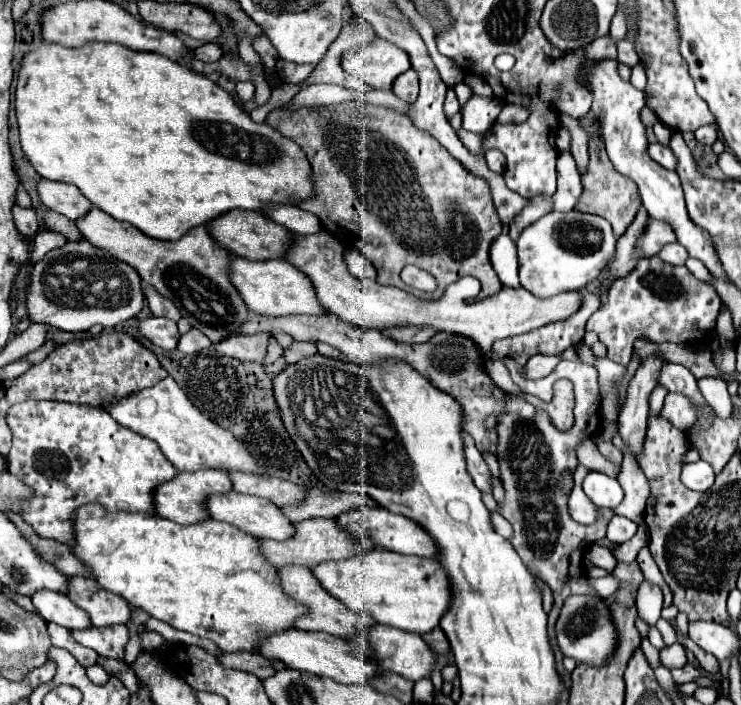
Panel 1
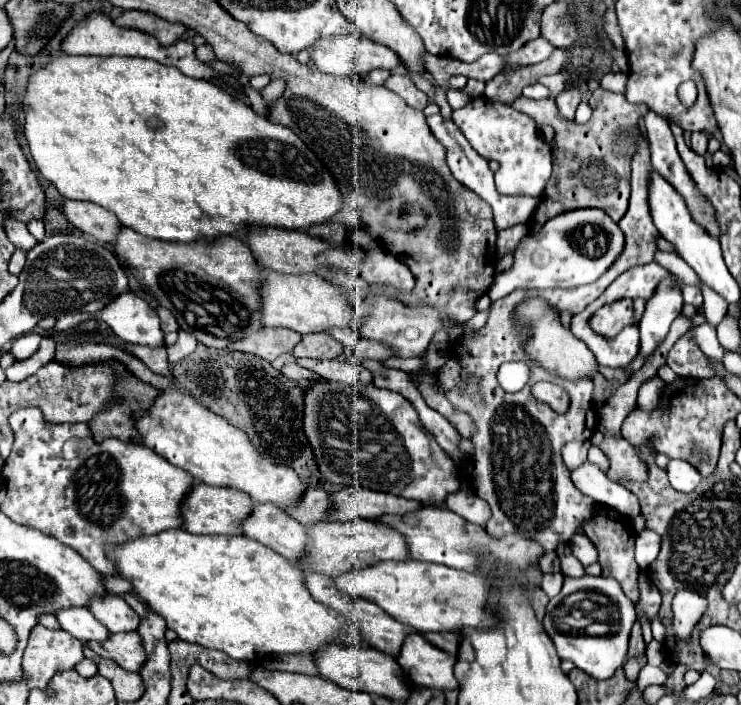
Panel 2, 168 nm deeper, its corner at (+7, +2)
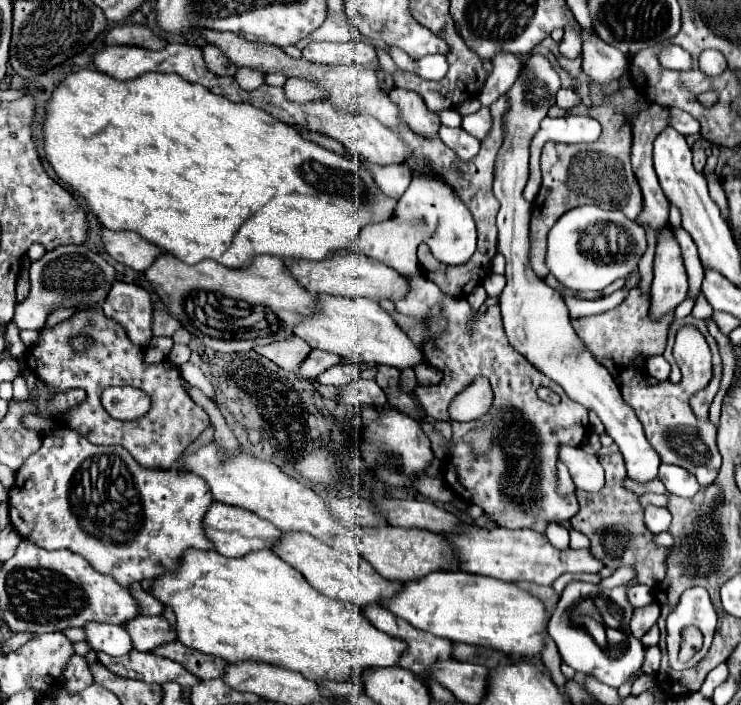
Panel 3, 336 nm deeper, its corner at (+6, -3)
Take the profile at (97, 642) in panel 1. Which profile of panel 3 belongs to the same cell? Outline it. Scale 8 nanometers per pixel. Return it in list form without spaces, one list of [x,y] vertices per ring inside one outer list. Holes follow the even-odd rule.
[[[137,649],[129,651],[123,657],[109,657],[105,653],[97,653],[97,659],[115,675],[127,679],[139,679],[145,683],[177,681],[181,687],[189,689],[199,681],[195,675],[189,675],[189,671],[185,671],[177,661]]]

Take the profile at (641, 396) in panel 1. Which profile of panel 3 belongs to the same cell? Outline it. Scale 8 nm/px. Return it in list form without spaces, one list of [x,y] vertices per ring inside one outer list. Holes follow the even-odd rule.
[[[669,229],[669,241],[661,241],[657,237],[657,253],[655,253],[655,277],[651,287],[651,307],[649,315],[659,319],[679,307],[687,297],[687,273],[681,261],[681,251],[677,241],[673,239],[673,231]]]

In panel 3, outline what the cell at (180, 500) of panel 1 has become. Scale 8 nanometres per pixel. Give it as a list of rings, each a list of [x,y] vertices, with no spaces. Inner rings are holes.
[[[213,501],[209,511],[205,513],[203,527],[205,527],[205,537],[213,543],[215,551],[225,555],[225,557],[241,557],[241,555],[247,555],[251,551],[267,549],[281,535],[281,531],[275,525],[257,517],[255,513],[241,509],[241,507],[217,503],[217,501]]]

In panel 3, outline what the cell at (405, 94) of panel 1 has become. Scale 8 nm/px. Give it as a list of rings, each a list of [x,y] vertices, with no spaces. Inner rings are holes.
[[[393,87],[389,91],[389,97],[399,105],[405,125],[409,125],[415,133],[425,135],[425,137],[437,135],[441,121],[439,121],[437,113],[427,109],[423,97],[419,97],[415,91],[401,89],[401,87]]]

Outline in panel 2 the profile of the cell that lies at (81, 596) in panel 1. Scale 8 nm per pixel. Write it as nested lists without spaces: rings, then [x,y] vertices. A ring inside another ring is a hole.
[[[118,594],[96,598],[92,600],[88,608],[114,634],[116,632],[136,632],[140,626],[140,616]]]

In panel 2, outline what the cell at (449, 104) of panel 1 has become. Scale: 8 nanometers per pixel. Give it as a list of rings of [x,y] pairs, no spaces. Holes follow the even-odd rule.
[[[456,89],[448,90],[446,99],[453,110],[460,109],[468,103],[468,97],[466,98],[466,95],[462,91]]]

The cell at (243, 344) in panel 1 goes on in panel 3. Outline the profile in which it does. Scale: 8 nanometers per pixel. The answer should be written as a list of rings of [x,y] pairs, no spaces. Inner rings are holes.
[[[291,335],[291,337],[287,337],[287,339],[283,339],[283,341],[275,341],[275,343],[271,343],[271,345],[263,345],[263,347],[253,347],[259,355],[263,355],[263,357],[267,357],[269,361],[273,361],[275,365],[279,365],[281,369],[287,369],[287,371],[295,371],[297,367],[299,367],[299,363],[309,355],[309,351],[311,351],[311,347],[303,341],[303,339],[299,339],[299,337],[295,337],[295,335]]]

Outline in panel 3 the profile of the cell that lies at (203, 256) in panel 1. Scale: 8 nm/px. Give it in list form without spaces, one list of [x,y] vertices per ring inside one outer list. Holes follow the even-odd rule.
[[[163,251],[143,273],[183,329],[221,353],[249,351],[255,345],[285,339],[291,335],[293,325],[315,309],[313,293],[289,275],[285,261],[275,255],[257,255],[251,265],[231,269],[209,259],[187,265]]]

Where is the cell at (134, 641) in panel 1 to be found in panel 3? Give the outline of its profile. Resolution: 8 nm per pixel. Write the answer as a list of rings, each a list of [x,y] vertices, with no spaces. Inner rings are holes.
[[[61,427],[45,437],[41,449],[25,459],[9,489],[9,519],[15,531],[43,549],[69,549],[85,557],[93,569],[113,577],[119,585],[131,587],[145,577],[157,577],[177,565],[187,547],[213,549],[205,539],[201,519],[213,497],[205,481],[177,469],[141,467],[127,449],[99,447],[81,433]]]

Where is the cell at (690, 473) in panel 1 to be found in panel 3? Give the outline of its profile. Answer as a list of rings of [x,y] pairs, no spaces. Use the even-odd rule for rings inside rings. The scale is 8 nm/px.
[[[663,463],[659,467],[659,479],[665,483],[669,493],[679,495],[679,497],[693,497],[699,491],[697,479],[689,471],[685,471],[677,465],[665,465]]]

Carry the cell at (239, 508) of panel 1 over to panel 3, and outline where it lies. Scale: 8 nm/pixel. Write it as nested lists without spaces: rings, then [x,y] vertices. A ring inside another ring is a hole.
[[[303,531],[281,533],[281,537],[271,545],[271,551],[277,553],[291,567],[295,567],[309,581],[309,585],[315,587],[319,593],[323,593],[331,599],[343,601],[343,603],[351,603],[357,607],[369,605],[369,603],[379,603],[381,597],[383,599],[391,597],[399,589],[397,581],[387,581],[387,579],[379,577],[375,573],[375,569],[363,557],[333,551],[323,541],[319,541],[317,537],[311,537],[309,533],[303,533]]]

